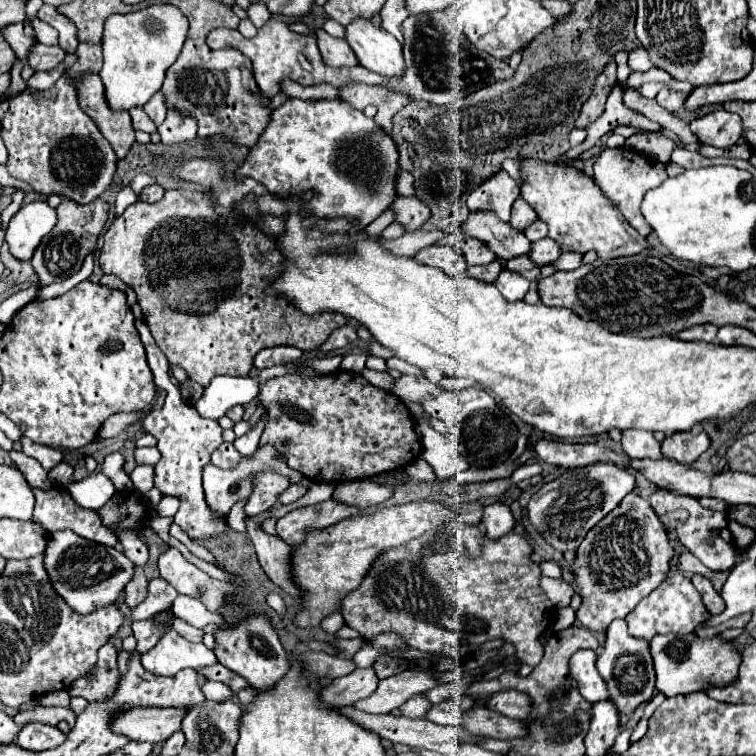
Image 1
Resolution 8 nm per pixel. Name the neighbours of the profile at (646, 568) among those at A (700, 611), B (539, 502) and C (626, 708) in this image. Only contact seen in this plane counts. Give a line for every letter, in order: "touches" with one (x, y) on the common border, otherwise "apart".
A: touches (647, 595)
B: touches (602, 518)
C: touches (611, 621)

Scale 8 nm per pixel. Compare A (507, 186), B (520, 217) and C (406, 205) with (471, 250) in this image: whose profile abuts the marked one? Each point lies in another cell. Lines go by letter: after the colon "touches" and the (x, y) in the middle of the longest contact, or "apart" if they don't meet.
A: apart
B: apart
C: apart

